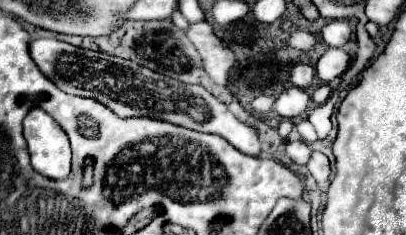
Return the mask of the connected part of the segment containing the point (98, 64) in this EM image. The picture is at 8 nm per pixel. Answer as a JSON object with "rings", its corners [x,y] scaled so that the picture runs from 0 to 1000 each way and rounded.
{"rings":[[[86,166],[71,183],[71,234],[86,260],[86,277],[96,285],[96,302],[131,345],[145,379],[155,379],[170,404],[200,404],[200,413],[224,413],[254,447],[264,447],[268,464],[278,464],[293,498],[377,498],[377,506],[401,506],[416,515],[426,532],[446,532],[490,566],[525,566],[539,574],[549,591],[559,591],[574,626],[584,626],[594,651],[608,660],[638,660],[643,643],[643,609],[633,583],[633,557],[603,523],[594,523],[564,464],[554,438],[544,438],[534,413],[525,413],[515,387],[505,387],[495,362],[456,362],[446,345],[421,345],[421,328],[382,311],[362,285],[333,277],[328,260],[313,251],[293,251],[293,243],[273,243],[264,226],[244,226],[244,217],[214,217],[185,191],[170,191],[160,174],[145,166]]]}

